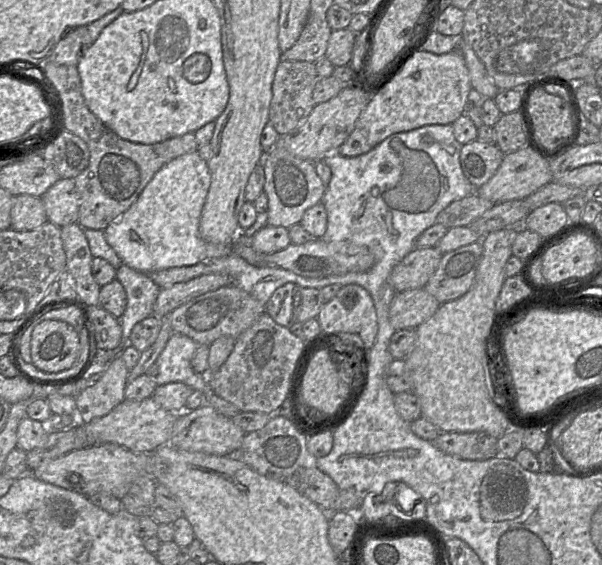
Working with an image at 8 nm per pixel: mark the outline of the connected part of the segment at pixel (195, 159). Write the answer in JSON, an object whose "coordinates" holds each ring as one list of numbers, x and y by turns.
{"coordinates":[[198,151,181,155,157,171,137,200,104,230,108,244,123,264,150,273,234,253,253,266,266,266,263,265,265,254,256,252,251,244,238,243,235,239,232,244,215,244,201,237,199,224,210,183,208,163]]}

